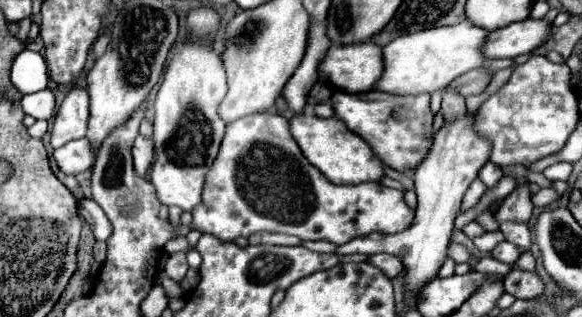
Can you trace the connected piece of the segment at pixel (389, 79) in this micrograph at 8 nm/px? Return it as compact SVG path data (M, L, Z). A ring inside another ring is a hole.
M467 20L455 26L441 26L441 28L399 36L383 48L385 50L383 74L371 90L397 94L397 96L421 94L421 92L431 94L435 90L441 90L443 86L451 84L457 76L485 64L485 58L479 52L485 36L487 30L477 28Z

